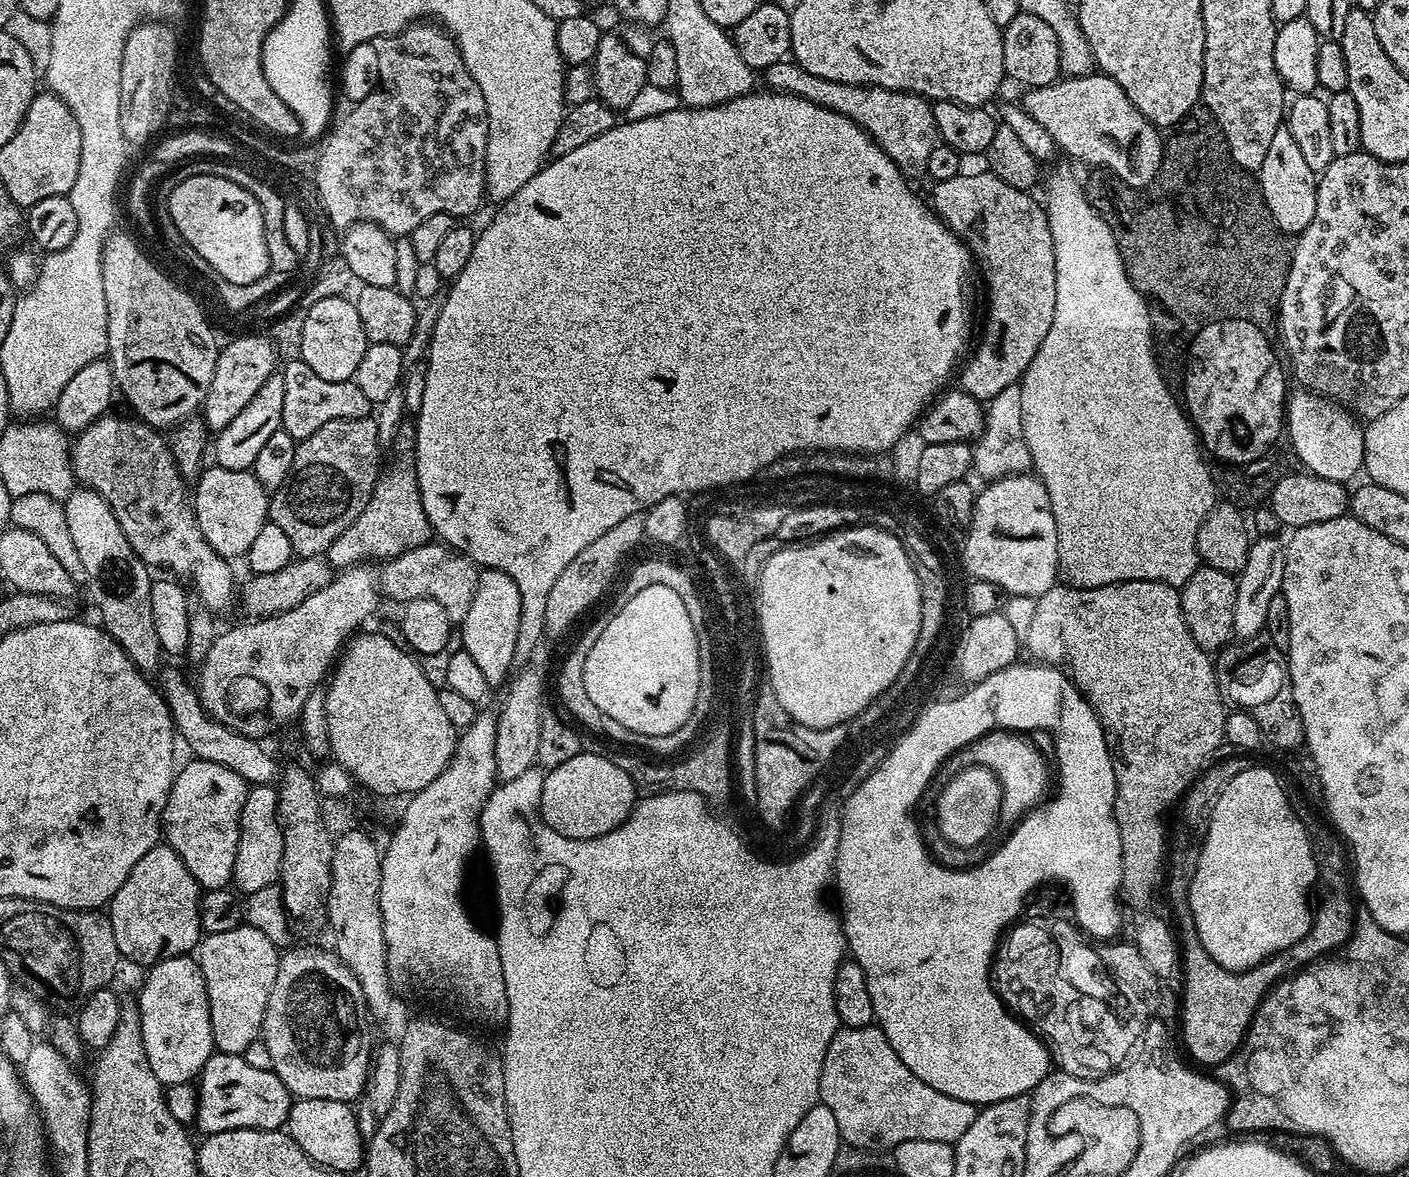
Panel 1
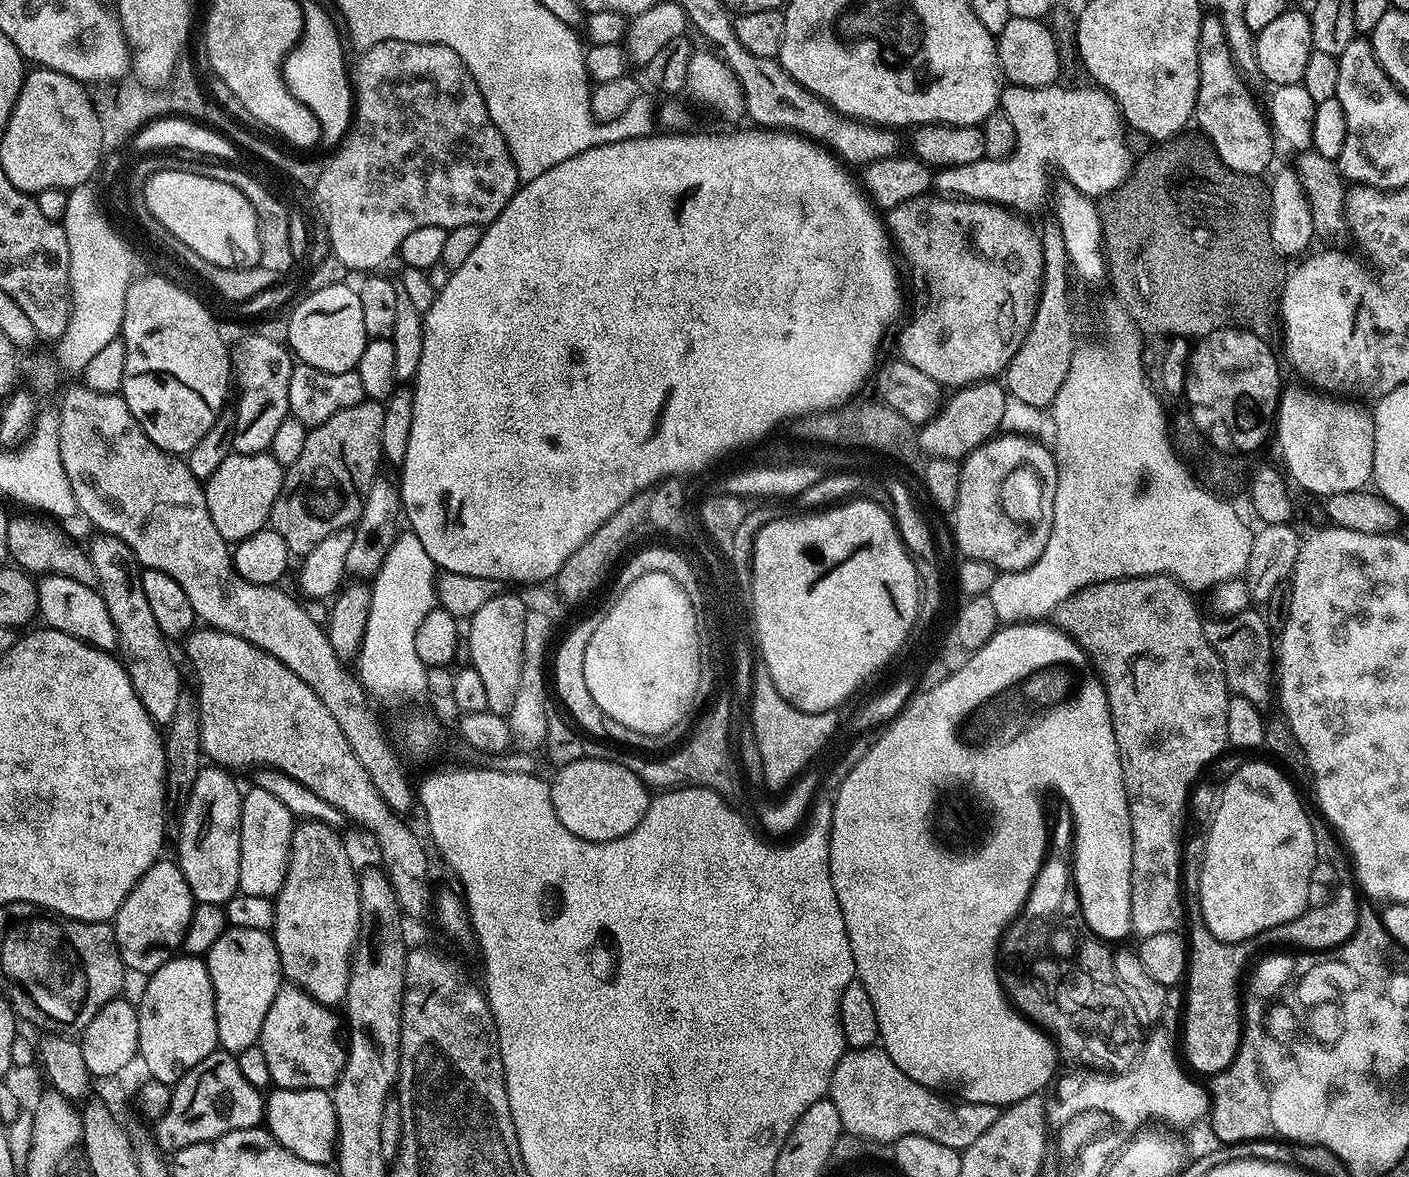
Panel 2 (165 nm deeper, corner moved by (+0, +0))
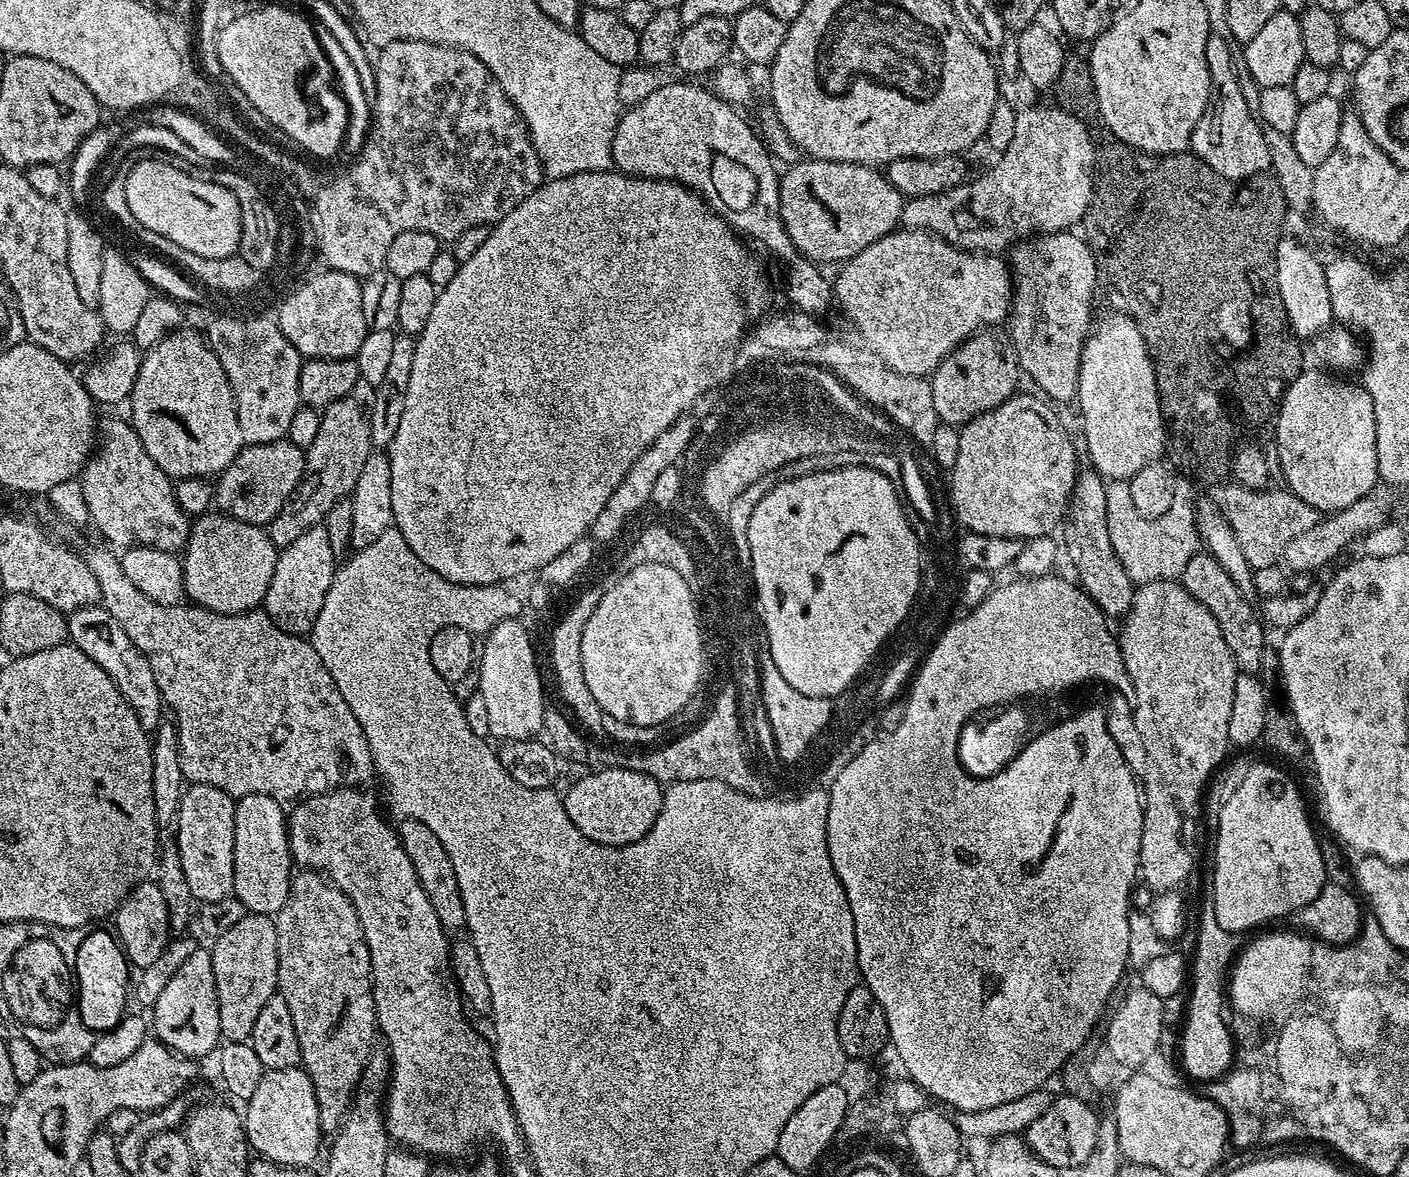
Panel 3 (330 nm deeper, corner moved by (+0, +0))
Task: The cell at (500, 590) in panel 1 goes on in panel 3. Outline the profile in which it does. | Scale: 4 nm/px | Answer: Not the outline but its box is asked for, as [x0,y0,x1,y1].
[478,619,544,742]

